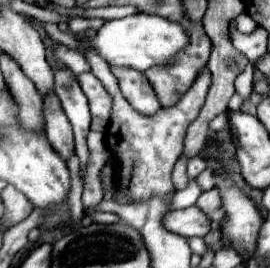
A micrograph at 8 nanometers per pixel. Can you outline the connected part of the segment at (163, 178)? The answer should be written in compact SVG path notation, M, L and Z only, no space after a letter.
M88 49L84 57L92 65L92 73L104 83L108 93L114 97L112 119L110 119L106 137L108 137L108 147L120 167L118 169L118 193L126 201L144 201L144 197L152 197L152 193L172 193L174 189L172 179L170 179L172 167L184 151L184 137L186 137L188 125L198 117L206 101L206 91L210 85L208 69L200 71L194 85L184 93L184 97L176 105L160 107L158 113L154 115L142 115L120 93L116 77L112 75L108 63L104 63L104 59L98 55L98 51Z

